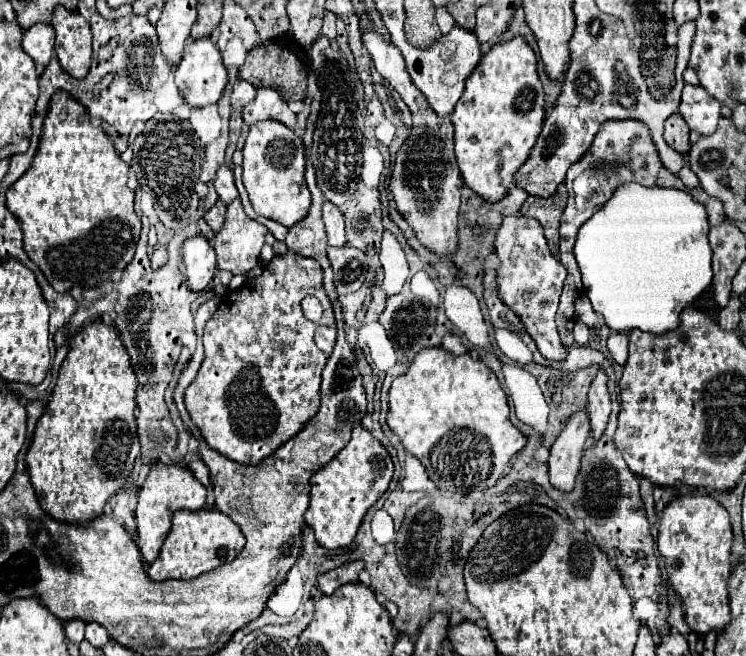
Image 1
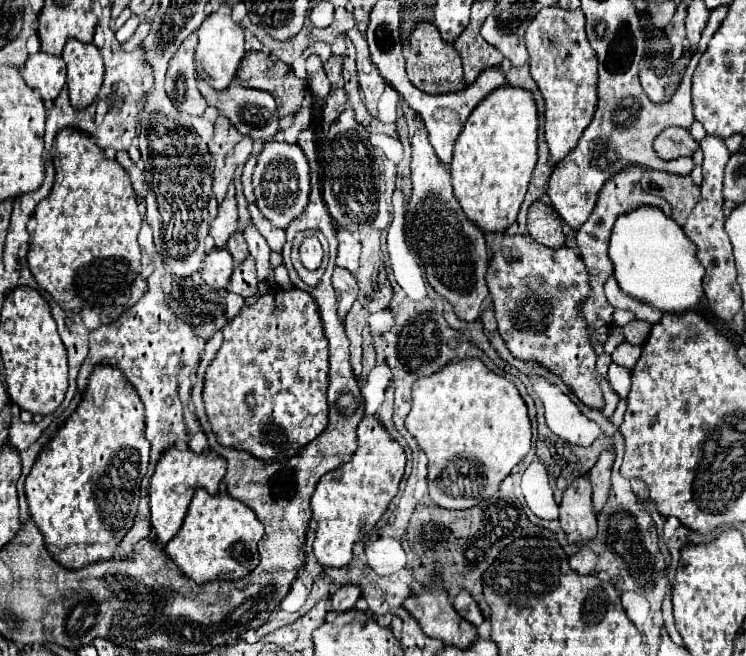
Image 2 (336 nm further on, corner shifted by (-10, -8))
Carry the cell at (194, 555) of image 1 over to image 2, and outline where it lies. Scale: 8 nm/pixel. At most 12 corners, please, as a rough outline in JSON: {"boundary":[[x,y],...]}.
{"boundary":[[199,488],[165,552],[197,584],[257,568],[263,524]]}

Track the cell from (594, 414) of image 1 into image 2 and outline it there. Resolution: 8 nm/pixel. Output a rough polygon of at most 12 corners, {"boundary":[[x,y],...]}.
{"boundary":[[605,450],[589,480],[593,510],[599,514],[609,496],[615,452]]}

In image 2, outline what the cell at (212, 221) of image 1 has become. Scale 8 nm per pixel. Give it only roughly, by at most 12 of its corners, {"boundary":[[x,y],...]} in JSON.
{"boundary":[[241,232],[229,238],[227,250],[235,262],[249,256],[247,242]]}

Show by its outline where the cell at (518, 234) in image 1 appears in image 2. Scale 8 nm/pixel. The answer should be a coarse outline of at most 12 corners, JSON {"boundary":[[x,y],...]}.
{"boundary":[[505,236],[487,270],[519,360],[603,410],[583,260]]}

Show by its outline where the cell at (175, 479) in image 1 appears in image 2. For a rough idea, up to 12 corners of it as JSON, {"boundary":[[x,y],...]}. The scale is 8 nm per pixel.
{"boundary":[[173,446],[151,478],[161,544],[179,532],[197,488],[217,494],[225,458]]}

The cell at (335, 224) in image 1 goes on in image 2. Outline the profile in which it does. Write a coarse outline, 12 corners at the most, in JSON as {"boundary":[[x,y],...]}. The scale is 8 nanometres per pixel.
{"boundary":[[347,230],[337,232],[337,266],[355,274],[359,240]]}

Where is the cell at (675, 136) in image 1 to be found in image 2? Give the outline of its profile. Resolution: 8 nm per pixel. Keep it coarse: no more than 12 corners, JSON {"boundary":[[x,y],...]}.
{"boundary":[[667,128],[655,138],[659,158],[693,156],[689,130]]}

